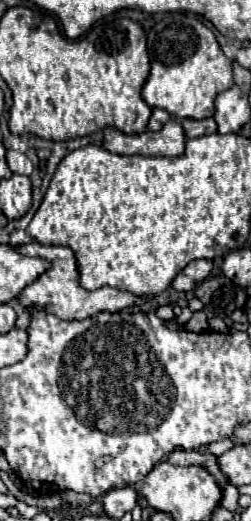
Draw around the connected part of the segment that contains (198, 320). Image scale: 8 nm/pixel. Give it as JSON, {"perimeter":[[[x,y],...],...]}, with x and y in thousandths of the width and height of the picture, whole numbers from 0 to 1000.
{"perimeter":[[[809,595],[769,601],[761,614],[737,624],[753,635],[805,637],[829,633],[829,610]]]}

